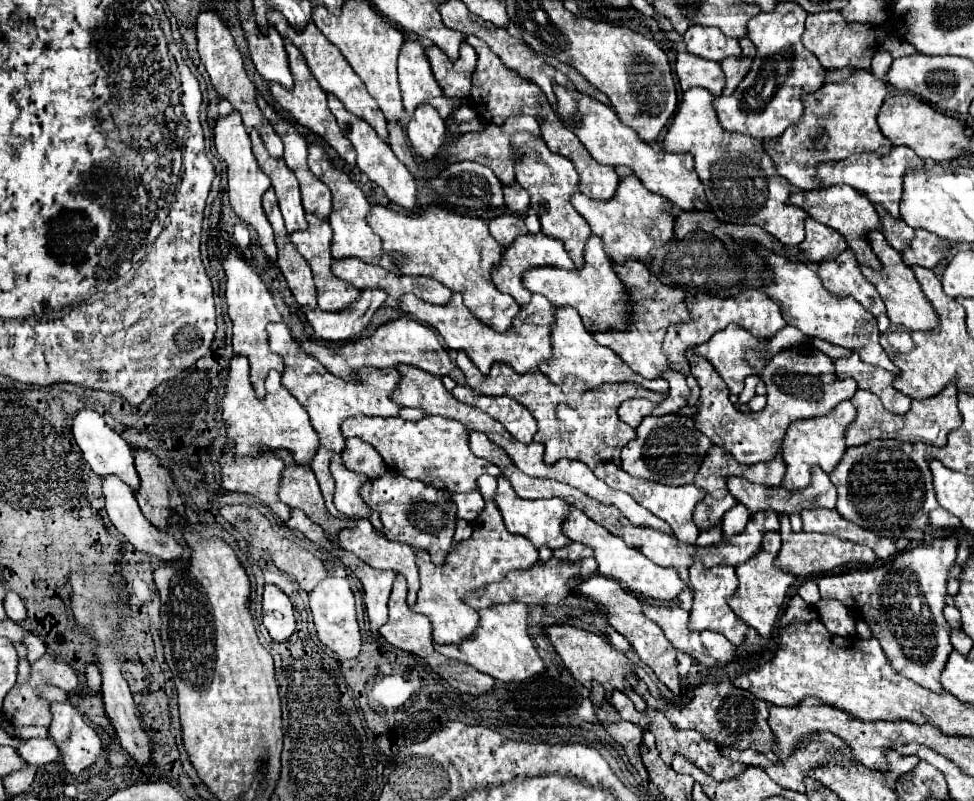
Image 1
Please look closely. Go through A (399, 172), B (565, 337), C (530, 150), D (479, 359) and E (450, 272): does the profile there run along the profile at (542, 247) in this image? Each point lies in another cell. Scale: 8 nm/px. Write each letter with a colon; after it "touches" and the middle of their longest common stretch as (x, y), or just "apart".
A: apart
B: apart
C: touches (563, 247)
D: touches (528, 301)
E: touches (496, 287)

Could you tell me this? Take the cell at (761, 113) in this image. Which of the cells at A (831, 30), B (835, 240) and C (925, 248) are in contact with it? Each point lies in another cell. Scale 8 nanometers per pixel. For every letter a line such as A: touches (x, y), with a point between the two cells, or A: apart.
A: touches (807, 48)
B: apart
C: apart

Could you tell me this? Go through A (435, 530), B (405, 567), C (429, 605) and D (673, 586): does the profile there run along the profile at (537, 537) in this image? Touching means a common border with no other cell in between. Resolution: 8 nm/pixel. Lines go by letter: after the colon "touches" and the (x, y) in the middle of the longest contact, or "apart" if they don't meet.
A: apart
B: apart
C: touches (503, 520)
D: touches (561, 526)

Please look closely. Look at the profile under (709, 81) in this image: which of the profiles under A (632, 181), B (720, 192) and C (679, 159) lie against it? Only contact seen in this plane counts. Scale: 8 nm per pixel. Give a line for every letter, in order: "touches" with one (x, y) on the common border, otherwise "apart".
A: apart
B: touches (702, 88)
C: apart

